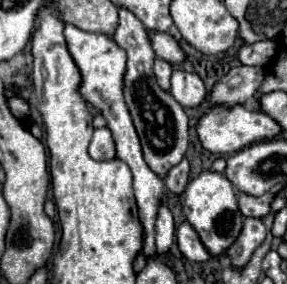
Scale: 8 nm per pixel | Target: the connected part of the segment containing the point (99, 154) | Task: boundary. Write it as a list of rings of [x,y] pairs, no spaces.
[[[108,127],[96,129],[90,141],[90,157],[96,161],[102,161],[102,159],[114,159],[114,155],[116,151],[114,151],[114,139],[110,129]]]

